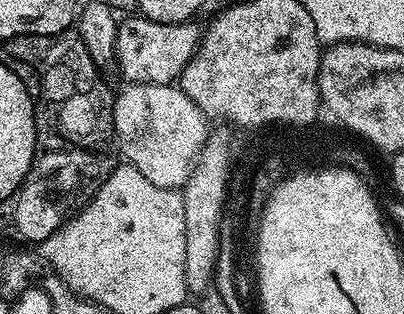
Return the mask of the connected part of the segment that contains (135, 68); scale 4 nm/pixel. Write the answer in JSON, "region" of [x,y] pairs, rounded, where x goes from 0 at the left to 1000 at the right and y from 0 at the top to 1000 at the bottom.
{"region":[[[319,51],[312,70],[302,67],[290,89],[290,150],[287,150],[287,207],[300,217],[300,236],[309,245],[307,258],[312,264],[334,264],[344,268],[384,268],[384,271],[413,271],[428,268],[441,258],[448,245],[448,232],[453,229],[453,217],[465,204],[470,191],[478,188],[478,175],[488,169],[488,146],[498,134],[498,111],[502,105],[500,86],[493,80],[485,83],[485,67],[470,64],[465,70],[446,70],[438,83],[433,76],[394,76],[384,64],[374,64],[371,57],[356,51]]]}

